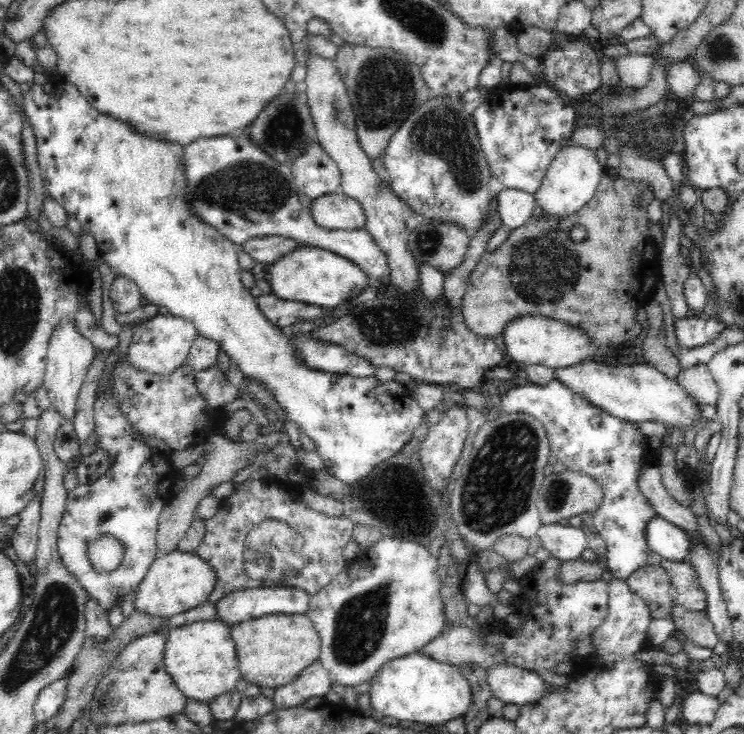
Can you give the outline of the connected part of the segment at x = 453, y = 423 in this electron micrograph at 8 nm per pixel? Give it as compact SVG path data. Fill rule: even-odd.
M460 406L441 414L439 421L429 428L423 440L419 455L424 466L426 480L432 488L446 488L446 480L452 474L454 462L468 434L466 409Z

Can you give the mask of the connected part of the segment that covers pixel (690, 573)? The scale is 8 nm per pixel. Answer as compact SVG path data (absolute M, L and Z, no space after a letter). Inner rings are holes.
M662 559L659 564L666 569L670 577L675 605L679 604L687 611L707 610L706 595L700 589L698 582L694 584L696 582L694 567L680 561L672 562L666 559Z

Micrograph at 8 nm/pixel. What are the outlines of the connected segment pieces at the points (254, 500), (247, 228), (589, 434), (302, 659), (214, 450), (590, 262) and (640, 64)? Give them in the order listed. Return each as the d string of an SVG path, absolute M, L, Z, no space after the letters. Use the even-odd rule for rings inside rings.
M247 479L238 490L222 500L216 516L204 519L205 532L197 546L196 555L212 567L216 577L214 588L206 601L215 604L224 594L240 588L291 587L295 583L312 596L345 570L348 561L344 557L344 549L350 541L354 541L354 522L344 514L341 517L329 517L304 507L298 488L299 484L290 481Z
M234 130L218 138L200 138L183 148L183 158L187 187L185 202L189 210L202 221L202 224L206 223L216 229L235 245L239 246L244 241L252 239L280 236L300 243L300 247L318 247L347 258L366 274L368 280L372 280L372 284L374 280L384 277L384 274L388 275L386 255L380 251L372 235L365 228L328 230L318 226L309 212L300 204L291 168L275 162L257 148L257 145L251 142L246 130Z
M551 380L546 386L515 386L501 397L502 414L526 414L540 421L548 437L551 456L568 470L591 476L603 490L602 506L593 514L593 524L607 542L602 564L607 577L625 581L634 570L646 564L648 543L644 528L656 516L650 501L638 489L638 472L644 464L655 462L640 446L642 434L628 421L612 417L604 410L574 395L560 381Z
M268 614L255 620L230 625L229 628L237 653L241 679L246 680L249 685L256 684L260 689L264 687L278 689L292 683L304 668L319 659L320 640L306 614Z
M211 434L206 440L205 461L202 471L197 477L186 482L178 494L173 494L171 501L162 509L159 516L159 525L156 537L157 556L167 555L178 551L178 543L190 528L192 521L196 518L196 509L202 497L213 494L214 488L222 482L230 481L236 472L254 460L261 447L254 449L248 441L243 443L230 443L222 434Z
M607 169L604 171L603 176L600 179L600 184L597 186L594 197L578 212L574 213L568 218L550 219L546 215L542 215L539 218L530 217L522 226L515 228L511 231L511 235L508 240L500 245L492 253L483 254L480 257L475 270L472 272L470 279L468 280L468 288L463 296L463 302L461 304L460 313L464 319L464 323L468 326L468 329L474 334L481 337L495 337L497 334L501 334L502 328L507 326L509 322L512 322L519 316L527 316L530 314L541 314L548 318L564 322L572 327L578 327L578 329L584 331L588 335L588 339L592 341L592 344L599 348L600 352L605 352L609 347L613 348L613 345L625 344L629 340L633 340L638 336L640 332L640 323L638 323L636 310L643 307L653 306L653 292L656 284L661 281L661 265L659 264L659 253L654 250L654 241L652 237L648 235L648 215L647 206L654 200L653 193L648 189L647 183L644 181L633 181L632 179L621 178L617 174L615 169ZM576 224L582 224L587 230L587 236L584 241L580 243L572 243L568 239L568 232L576 226Z
M627 55L615 62L622 84L630 89L642 88L650 80L653 58L649 55Z

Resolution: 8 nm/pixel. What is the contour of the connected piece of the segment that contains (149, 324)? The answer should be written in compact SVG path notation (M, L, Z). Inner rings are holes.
M165 311L140 322L133 329L131 342L125 354L126 360L136 369L158 376L172 374L173 370L186 364L189 350L199 335L192 321L185 321Z

